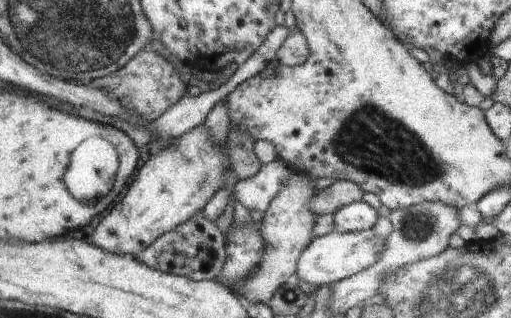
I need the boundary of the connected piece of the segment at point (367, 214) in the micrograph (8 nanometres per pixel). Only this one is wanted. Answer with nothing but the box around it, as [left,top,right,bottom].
[332,200,379,232]

